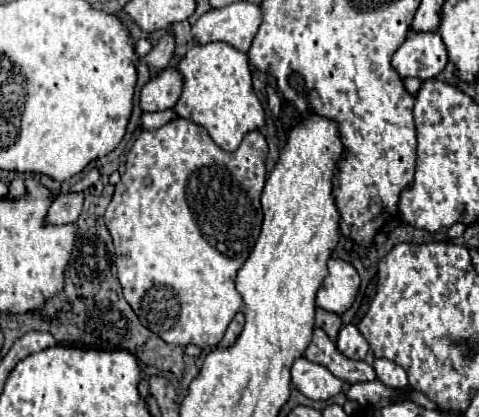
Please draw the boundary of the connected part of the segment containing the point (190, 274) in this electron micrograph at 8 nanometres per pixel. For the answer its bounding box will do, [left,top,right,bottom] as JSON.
[104,117,268,347]

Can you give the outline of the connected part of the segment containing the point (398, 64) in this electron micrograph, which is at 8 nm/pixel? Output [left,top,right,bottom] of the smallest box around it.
[392,31,448,81]

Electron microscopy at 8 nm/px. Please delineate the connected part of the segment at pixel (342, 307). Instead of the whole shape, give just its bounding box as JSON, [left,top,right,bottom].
[316,259,360,315]

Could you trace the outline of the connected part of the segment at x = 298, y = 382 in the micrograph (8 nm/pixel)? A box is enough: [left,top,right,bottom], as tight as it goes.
[292,357,342,401]

